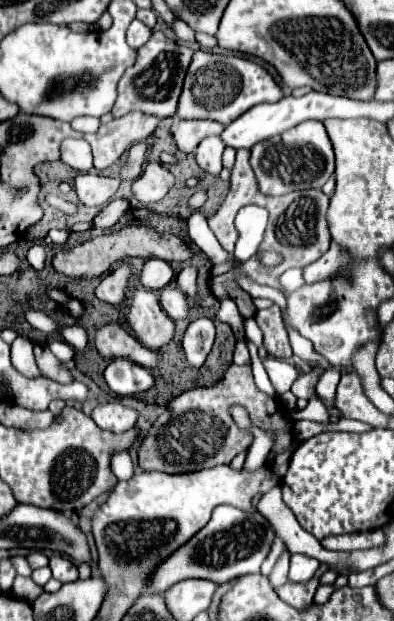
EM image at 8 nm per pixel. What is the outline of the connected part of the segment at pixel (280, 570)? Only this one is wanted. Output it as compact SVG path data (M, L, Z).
M289 553L283 555L283 559L275 565L273 573L269 575L269 581L273 587L281 587L287 583L287 571L289 571Z

